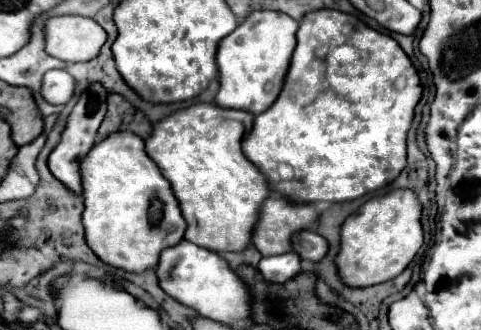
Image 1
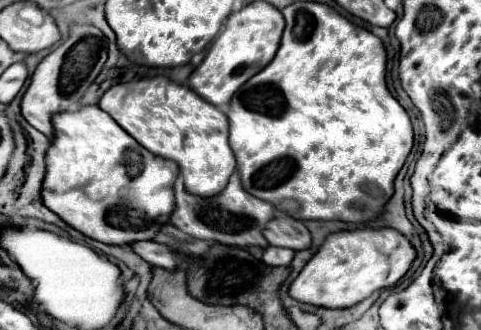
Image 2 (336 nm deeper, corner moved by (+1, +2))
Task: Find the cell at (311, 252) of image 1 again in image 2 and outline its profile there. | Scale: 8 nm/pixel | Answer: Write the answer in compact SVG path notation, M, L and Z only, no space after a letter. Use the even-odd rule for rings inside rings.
M278 215L278 217L274 217L266 225L264 235L266 235L266 241L270 245L288 247L288 249L294 249L294 251L308 249L312 245L310 231L304 227L302 221L292 219L290 215Z

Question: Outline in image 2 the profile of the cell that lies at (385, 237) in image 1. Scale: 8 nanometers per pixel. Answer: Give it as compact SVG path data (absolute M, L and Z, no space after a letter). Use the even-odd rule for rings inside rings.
M350 229L336 231L326 237L318 253L306 263L302 273L292 281L290 295L300 303L316 307L344 309L370 297L374 291L396 285L416 259L416 249L400 231L382 229Z

